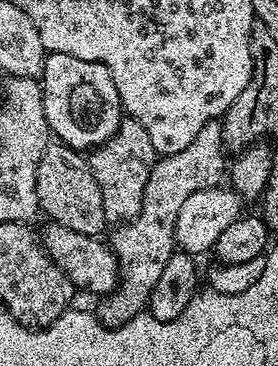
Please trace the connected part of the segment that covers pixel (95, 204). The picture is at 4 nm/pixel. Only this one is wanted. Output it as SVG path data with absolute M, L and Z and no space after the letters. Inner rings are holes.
M50 143L47 144L46 150L40 155L40 163L36 167L36 199L38 200L39 210L51 221L60 223L64 227L69 227L72 231L80 231L80 235L88 235L89 237L98 237L101 234L101 229L107 228L106 216L104 215L104 199L100 199L100 187L96 187L96 179L92 175L90 170L89 160L79 150L69 149L66 145L61 143Z

